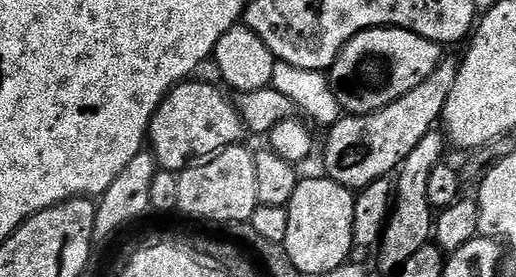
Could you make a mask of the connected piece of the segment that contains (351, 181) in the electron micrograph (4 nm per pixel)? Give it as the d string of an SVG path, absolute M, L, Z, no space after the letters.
M443 57L438 67L412 92L400 96L388 108L371 114L352 114L339 118L336 125L329 127L326 138L325 177L347 186L351 192L357 192L381 178L390 178L402 165L402 161L428 136L430 130L439 125L444 104L456 85L458 62Z

